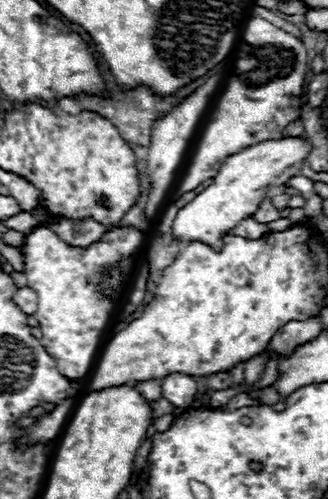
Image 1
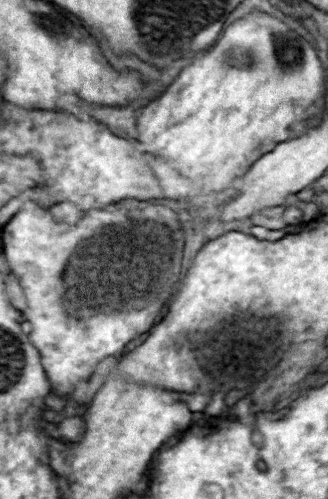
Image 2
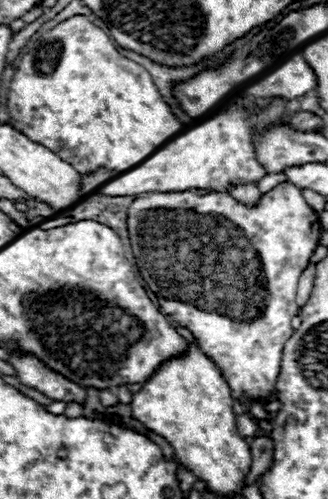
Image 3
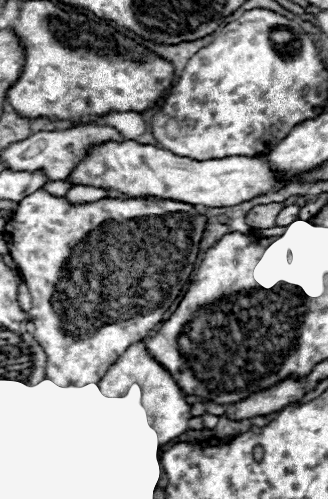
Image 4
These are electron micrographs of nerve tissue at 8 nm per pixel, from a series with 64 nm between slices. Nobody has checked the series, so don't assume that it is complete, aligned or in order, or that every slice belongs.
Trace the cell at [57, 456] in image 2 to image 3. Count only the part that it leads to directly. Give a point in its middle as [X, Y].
[262, 452]

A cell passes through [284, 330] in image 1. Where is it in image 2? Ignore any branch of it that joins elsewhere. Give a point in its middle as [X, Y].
[303, 358]

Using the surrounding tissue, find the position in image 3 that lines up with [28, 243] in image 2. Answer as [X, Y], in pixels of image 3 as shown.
[294, 234]

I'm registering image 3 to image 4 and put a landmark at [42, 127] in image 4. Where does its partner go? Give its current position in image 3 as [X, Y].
[277, 113]

